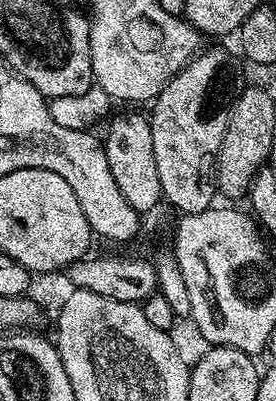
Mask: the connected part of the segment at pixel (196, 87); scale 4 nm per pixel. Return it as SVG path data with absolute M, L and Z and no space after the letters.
M221 46L202 49L194 54L192 60L181 69L159 92L159 96L151 103L153 114L148 115L151 124L151 140L155 144L155 169L159 171L161 197L170 202L178 211L178 215L199 214L214 205L215 167L217 153L223 144L223 136L229 123L229 109L241 95L243 81L233 58Z

